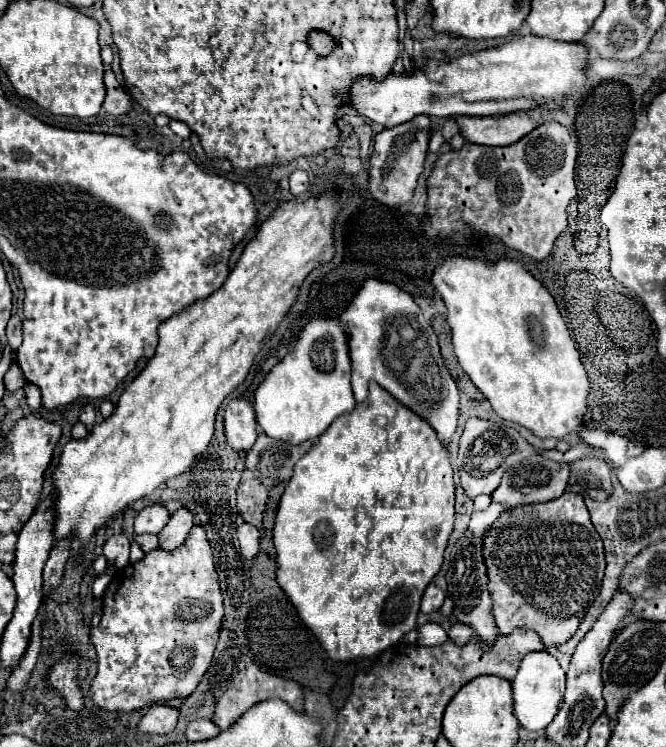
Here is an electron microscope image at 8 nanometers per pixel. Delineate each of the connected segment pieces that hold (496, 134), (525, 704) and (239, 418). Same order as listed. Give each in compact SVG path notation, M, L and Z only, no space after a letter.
M540 108L506 116L458 116L456 124L464 140L482 146L510 146L540 124Z
M546 650L530 652L520 662L520 668L512 686L514 686L514 714L518 722L526 730L542 730L552 722L552 718L560 710L560 702L564 698L564 688L566 688L566 672L562 670L560 662Z
M234 398L224 410L224 432L226 442L238 450L246 452L258 438L254 406L244 398Z

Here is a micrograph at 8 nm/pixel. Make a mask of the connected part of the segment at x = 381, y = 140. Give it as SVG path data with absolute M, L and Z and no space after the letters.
M416 116L404 126L394 126L392 130L382 130L374 138L374 152L370 156L370 178L368 178L368 192L374 200L378 200L384 206L398 208L406 204L414 196L416 182L422 174L422 164L428 152L428 140L430 140L430 118L428 116Z

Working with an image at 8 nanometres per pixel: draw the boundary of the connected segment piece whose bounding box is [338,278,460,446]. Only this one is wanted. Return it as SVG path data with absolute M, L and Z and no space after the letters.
M368 278L338 318L346 326L350 338L354 398L364 402L368 398L368 382L378 382L400 404L426 420L436 430L438 440L446 446L456 432L460 396L442 362L436 332L422 316L422 310L412 296L390 282Z

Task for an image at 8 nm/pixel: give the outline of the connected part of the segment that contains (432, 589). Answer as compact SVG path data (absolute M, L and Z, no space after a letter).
M430 584L422 596L422 606L420 606L420 612L424 614L430 614L430 612L436 612L446 600L446 592L442 588L438 588L436 584Z

